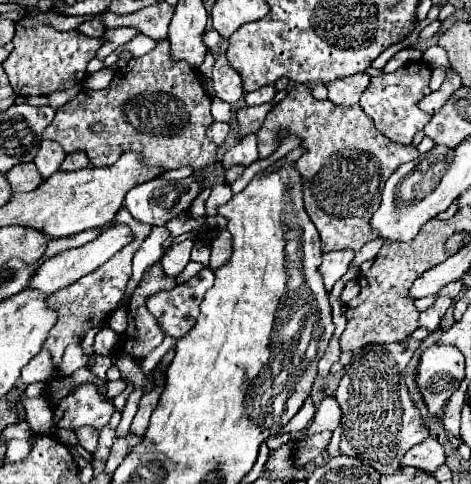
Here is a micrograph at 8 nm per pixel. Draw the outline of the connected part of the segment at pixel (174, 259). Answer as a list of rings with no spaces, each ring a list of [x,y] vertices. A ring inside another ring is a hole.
[[[185,238],[183,242],[175,244],[173,248],[169,248],[165,252],[165,256],[161,258],[161,268],[165,270],[167,276],[177,276],[183,272],[183,268],[187,266],[187,260],[189,260],[189,252],[195,244],[199,244],[203,240],[195,240],[195,238]]]

